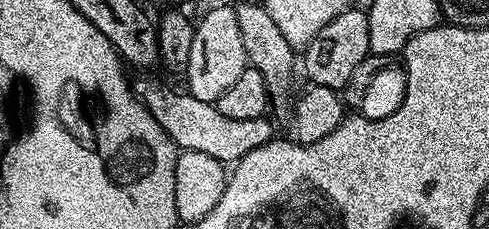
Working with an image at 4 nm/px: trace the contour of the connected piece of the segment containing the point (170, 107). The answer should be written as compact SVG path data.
M152 77L135 80L137 100L142 104L143 110L152 115L154 121L158 121L160 128L172 138L180 151L210 153L210 157L214 157L219 163L235 165L242 157L246 157L246 153L266 145L274 137L271 118L234 121L234 117L225 117L215 103L198 101L198 97L187 93L179 95L174 88L148 78Z

